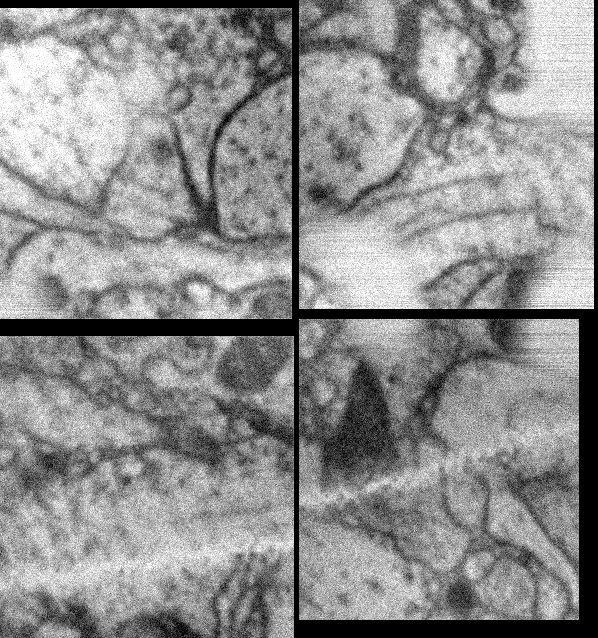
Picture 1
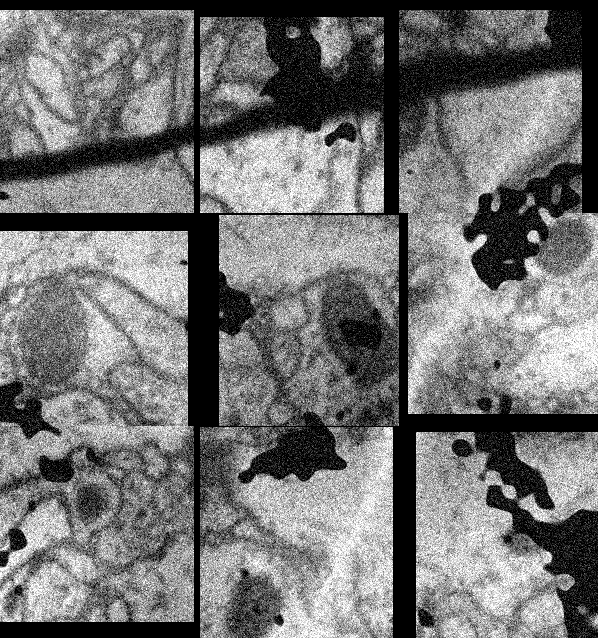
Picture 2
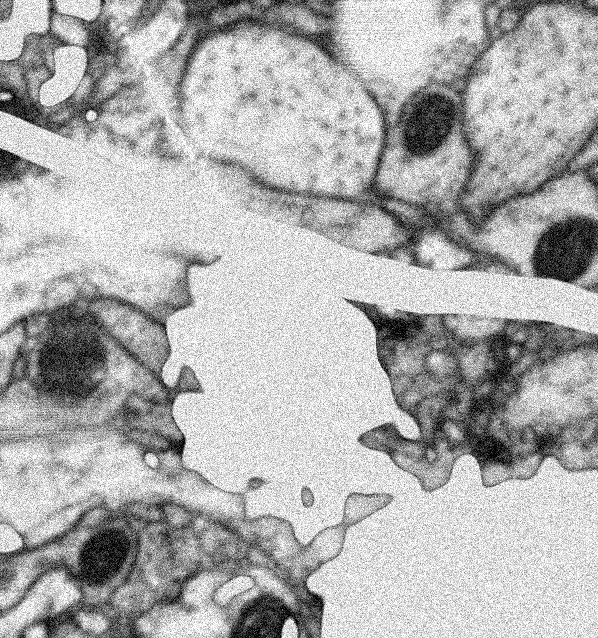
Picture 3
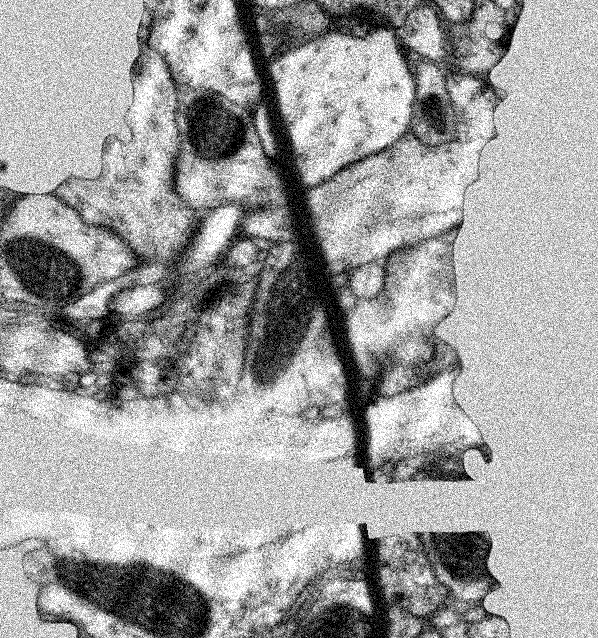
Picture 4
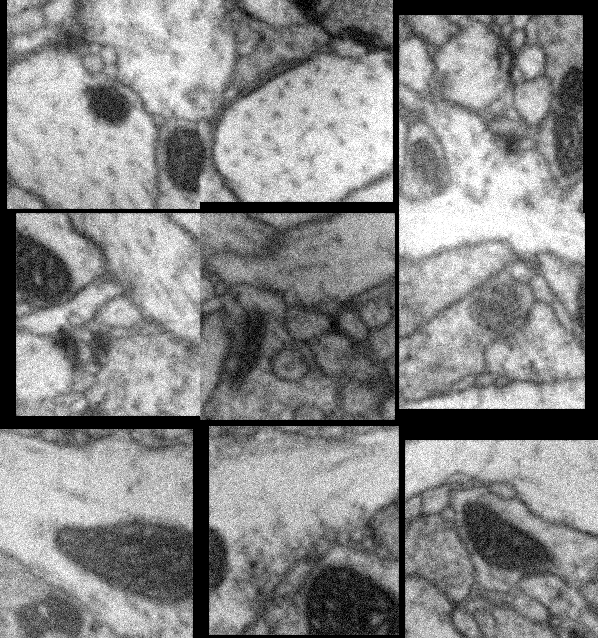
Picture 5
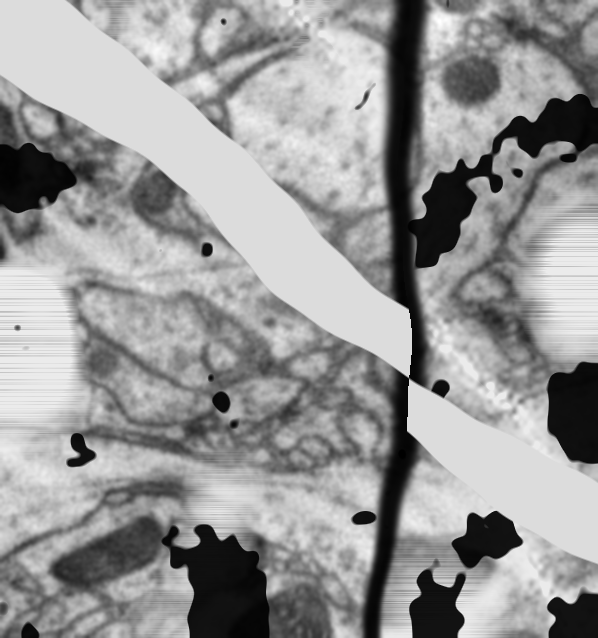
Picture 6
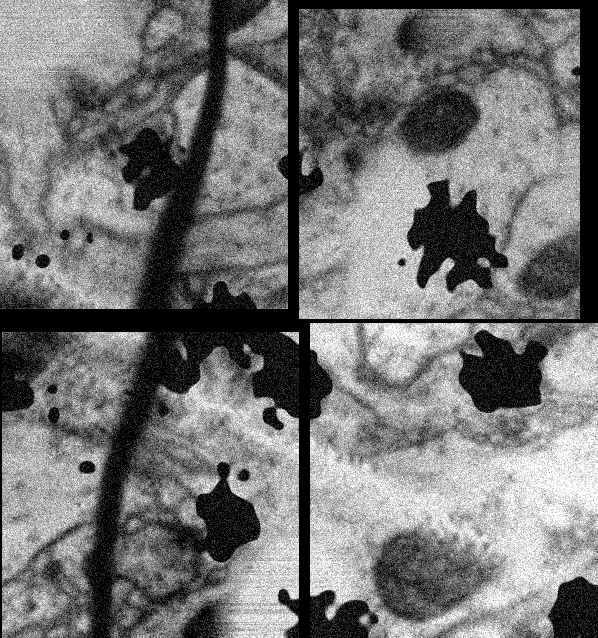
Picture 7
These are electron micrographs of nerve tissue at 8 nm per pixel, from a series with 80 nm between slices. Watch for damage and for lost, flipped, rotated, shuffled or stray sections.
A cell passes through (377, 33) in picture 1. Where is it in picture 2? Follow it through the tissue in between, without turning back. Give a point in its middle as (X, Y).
(204, 76)

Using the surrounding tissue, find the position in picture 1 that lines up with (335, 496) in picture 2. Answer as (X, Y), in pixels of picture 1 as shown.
(255, 514)

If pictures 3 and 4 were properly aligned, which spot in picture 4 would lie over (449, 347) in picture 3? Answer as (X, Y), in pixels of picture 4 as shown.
(166, 318)

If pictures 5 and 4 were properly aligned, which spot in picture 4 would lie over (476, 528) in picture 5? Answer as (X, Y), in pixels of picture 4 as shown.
(441, 544)

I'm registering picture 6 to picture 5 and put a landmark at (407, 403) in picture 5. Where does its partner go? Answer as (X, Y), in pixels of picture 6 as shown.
(191, 449)

